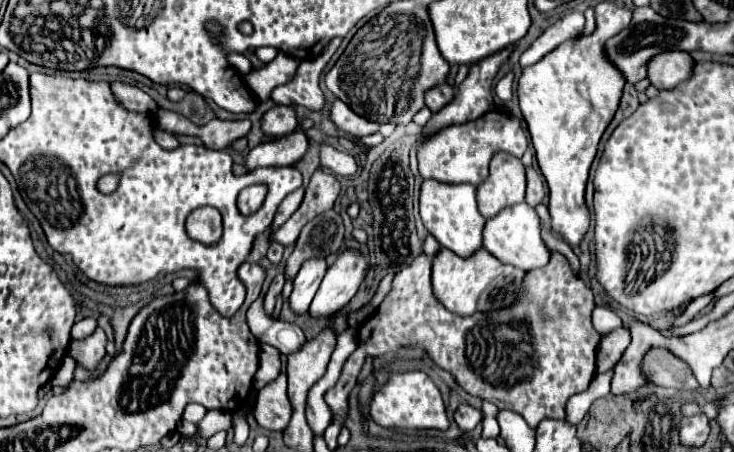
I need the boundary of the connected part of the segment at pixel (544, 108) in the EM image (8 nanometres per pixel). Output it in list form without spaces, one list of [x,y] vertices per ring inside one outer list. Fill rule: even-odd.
[[[600,2],[594,8],[596,30],[590,36],[568,40],[540,62],[524,68],[518,82],[518,100],[532,144],[536,148],[538,166],[548,184],[548,212],[552,230],[558,232],[572,248],[580,246],[590,226],[590,212],[584,200],[584,188],[590,164],[596,156],[602,132],[614,118],[624,78],[604,58],[604,42],[628,26],[632,12],[614,2]]]

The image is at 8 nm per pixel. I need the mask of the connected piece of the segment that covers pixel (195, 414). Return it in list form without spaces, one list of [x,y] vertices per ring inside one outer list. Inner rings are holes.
[[[188,404],[186,410],[184,410],[184,414],[182,414],[182,420],[188,420],[188,422],[196,424],[196,422],[200,422],[200,418],[204,418],[204,414],[206,414],[204,406],[200,406],[200,404]]]

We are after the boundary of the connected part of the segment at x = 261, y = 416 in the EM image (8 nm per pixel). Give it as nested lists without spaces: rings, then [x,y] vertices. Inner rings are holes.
[[[282,372],[274,382],[264,386],[254,404],[254,418],[266,430],[284,430],[290,422],[292,406],[286,396],[286,374]]]

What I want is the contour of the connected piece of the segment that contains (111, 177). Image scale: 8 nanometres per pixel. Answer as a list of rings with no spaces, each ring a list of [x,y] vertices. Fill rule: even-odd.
[[[108,174],[98,181],[98,189],[104,194],[110,194],[117,189],[118,183],[119,176],[117,174]]]

